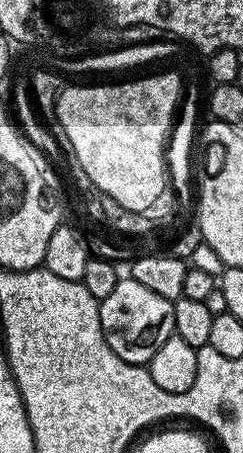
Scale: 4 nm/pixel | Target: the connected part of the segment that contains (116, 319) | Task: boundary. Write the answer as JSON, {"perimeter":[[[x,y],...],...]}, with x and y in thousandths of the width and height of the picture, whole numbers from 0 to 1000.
{"perimeter":[[[502,614],[469,642],[412,664],[412,709],[432,755],[502,790],[502,799],[564,808],[605,806],[634,790],[650,764],[716,740],[716,675],[704,662],[634,649],[584,623]]]}

